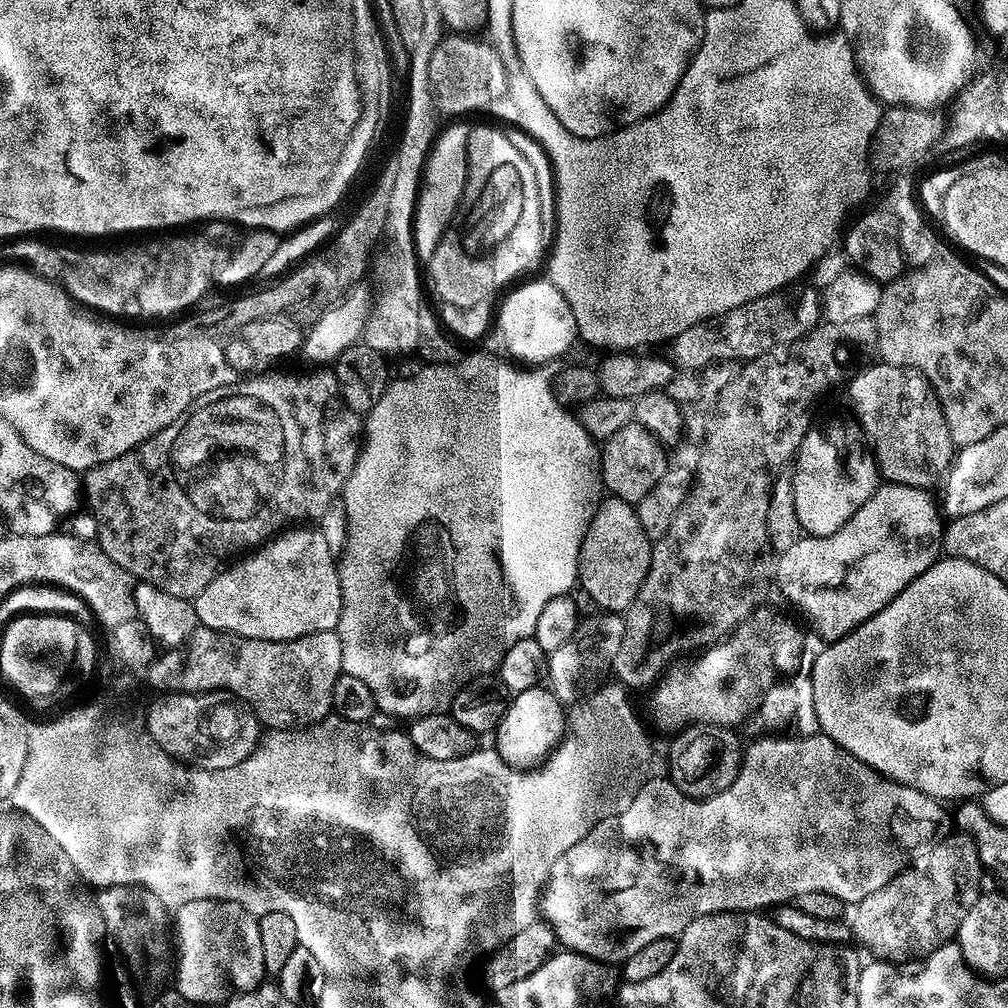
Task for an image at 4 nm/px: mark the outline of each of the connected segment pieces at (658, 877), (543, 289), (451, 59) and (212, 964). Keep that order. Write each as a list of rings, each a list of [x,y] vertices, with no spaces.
[[[815,734],[816,736],[804,736],[801,740],[778,740],[768,735],[766,740],[756,740],[752,745],[745,747],[742,752],[742,759],[740,761],[740,769],[734,778],[734,782],[726,790],[722,790],[718,794],[708,796],[704,800],[696,800],[692,796],[682,794],[682,790],[678,790],[678,786],[674,786],[674,782],[670,778],[664,780],[659,774],[653,775],[648,779],[643,786],[638,790],[638,794],[634,794],[634,802],[630,802],[630,806],[626,806],[626,810],[622,810],[622,814],[618,814],[614,818],[606,818],[602,822],[598,822],[598,826],[594,826],[594,830],[590,830],[590,834],[586,834],[586,838],[582,838],[582,842],[574,842],[574,846],[570,846],[568,850],[560,858],[558,862],[554,862],[554,866],[550,866],[548,871],[548,880],[542,885],[542,891],[538,896],[538,912],[542,917],[543,923],[547,924],[552,929],[553,935],[556,936],[557,941],[567,951],[577,952],[583,956],[589,956],[592,960],[598,960],[605,964],[615,965],[617,961],[624,961],[630,958],[630,954],[635,954],[636,951],[642,950],[642,946],[646,946],[649,942],[654,942],[658,938],[666,938],[671,936],[673,938],[679,937],[682,930],[686,930],[686,926],[690,926],[690,922],[694,922],[694,918],[705,916],[706,914],[714,914],[715,912],[754,912],[765,909],[764,906],[779,906],[795,901],[797,896],[802,894],[810,894],[810,890],[822,890],[824,894],[834,894],[834,898],[843,900],[845,905],[856,904],[862,898],[866,898],[866,894],[874,894],[874,890],[882,890],[882,886],[886,886],[886,882],[890,882],[896,877],[898,866],[905,863],[904,856],[900,852],[908,852],[912,854],[921,847],[920,840],[923,842],[932,842],[937,839],[938,833],[932,829],[932,824],[928,820],[940,820],[944,816],[945,805],[943,803],[931,800],[929,796],[922,796],[918,790],[914,790],[910,786],[902,786],[893,780],[887,780],[882,774],[878,774],[874,769],[866,764],[866,762],[858,762],[858,758],[854,758],[854,754],[850,754],[846,750],[842,750],[842,746],[838,746],[838,742],[834,742],[830,737],[823,734]]]
[[[541,278],[513,287],[496,312],[494,330],[511,358],[524,360],[530,364],[548,362],[566,353],[572,342],[579,337],[577,319],[571,313],[566,298],[551,280]]]
[[[448,34],[440,41],[430,60],[430,78],[433,93],[441,113],[472,112],[484,108],[506,93],[509,80],[502,70],[501,59],[487,42],[465,38],[460,34]]]
[[[195,900],[175,909],[174,952],[180,957],[174,960],[174,980],[176,976],[175,991],[179,999],[187,1000],[192,1006],[220,1006],[230,994],[259,988],[266,976],[259,925],[259,919],[245,908],[225,900]]]

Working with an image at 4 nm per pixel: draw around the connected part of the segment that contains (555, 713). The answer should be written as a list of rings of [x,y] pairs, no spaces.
[[[547,686],[515,693],[508,701],[506,714],[494,730],[494,747],[511,768],[532,770],[548,759],[566,735],[566,708]]]

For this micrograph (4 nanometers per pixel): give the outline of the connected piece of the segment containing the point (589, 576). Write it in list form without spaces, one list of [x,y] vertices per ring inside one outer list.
[[[608,494],[597,503],[580,547],[578,584],[604,612],[623,613],[634,602],[650,566],[653,541],[642,530],[633,505]]]

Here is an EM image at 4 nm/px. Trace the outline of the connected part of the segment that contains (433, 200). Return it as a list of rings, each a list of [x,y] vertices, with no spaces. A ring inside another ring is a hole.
[[[454,122],[439,131],[432,151],[428,154],[428,162],[424,165],[424,174],[420,186],[420,194],[416,201],[416,214],[411,224],[411,241],[416,255],[421,261],[432,259],[438,242],[450,225],[452,216],[460,203],[461,192],[465,186],[468,173],[466,158],[466,142],[469,140],[469,123]]]

